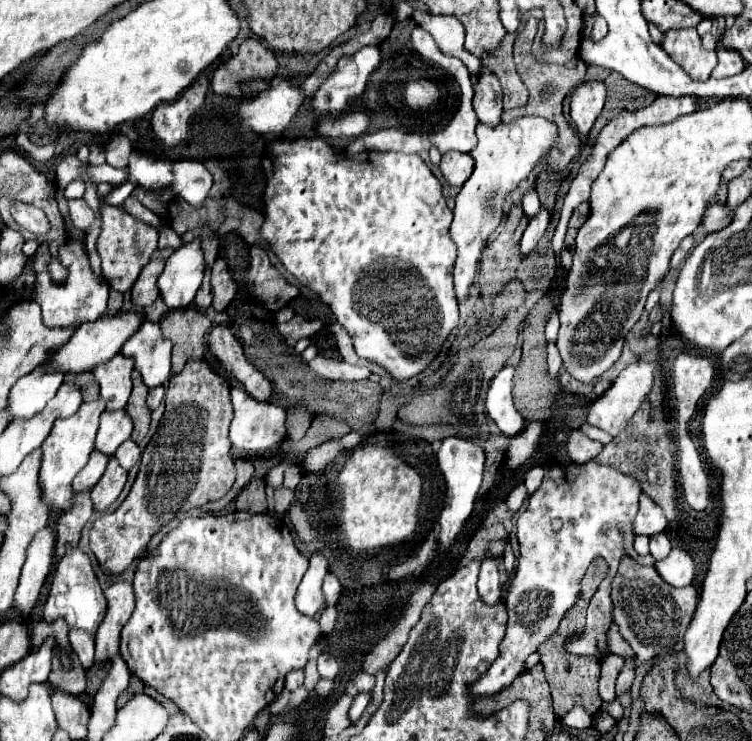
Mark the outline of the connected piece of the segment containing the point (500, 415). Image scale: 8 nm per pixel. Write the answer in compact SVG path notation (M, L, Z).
M504 367L490 381L490 389L486 393L486 411L504 435L512 435L514 431L520 431L524 427L524 419L512 403L512 375L514 367Z

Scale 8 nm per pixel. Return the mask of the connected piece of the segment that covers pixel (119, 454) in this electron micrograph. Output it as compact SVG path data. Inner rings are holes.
M124 441L118 449L116 449L116 453L114 453L114 457L118 459L118 463L128 471L128 469L132 469L138 461L140 461L140 447L134 443L134 441Z

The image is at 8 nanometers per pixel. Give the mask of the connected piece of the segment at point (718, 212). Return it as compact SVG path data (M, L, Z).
M712 205L708 211L706 211L706 217L704 217L704 229L708 233L712 233L714 229L722 229L722 225L726 225L726 221L734 215L734 211L728 211L726 207L718 207L718 205Z

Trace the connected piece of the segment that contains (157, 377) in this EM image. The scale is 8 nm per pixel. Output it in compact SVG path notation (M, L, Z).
M148 321L122 347L122 355L134 359L134 367L140 369L148 389L164 385L170 379L170 351L170 341L162 339L158 325Z

